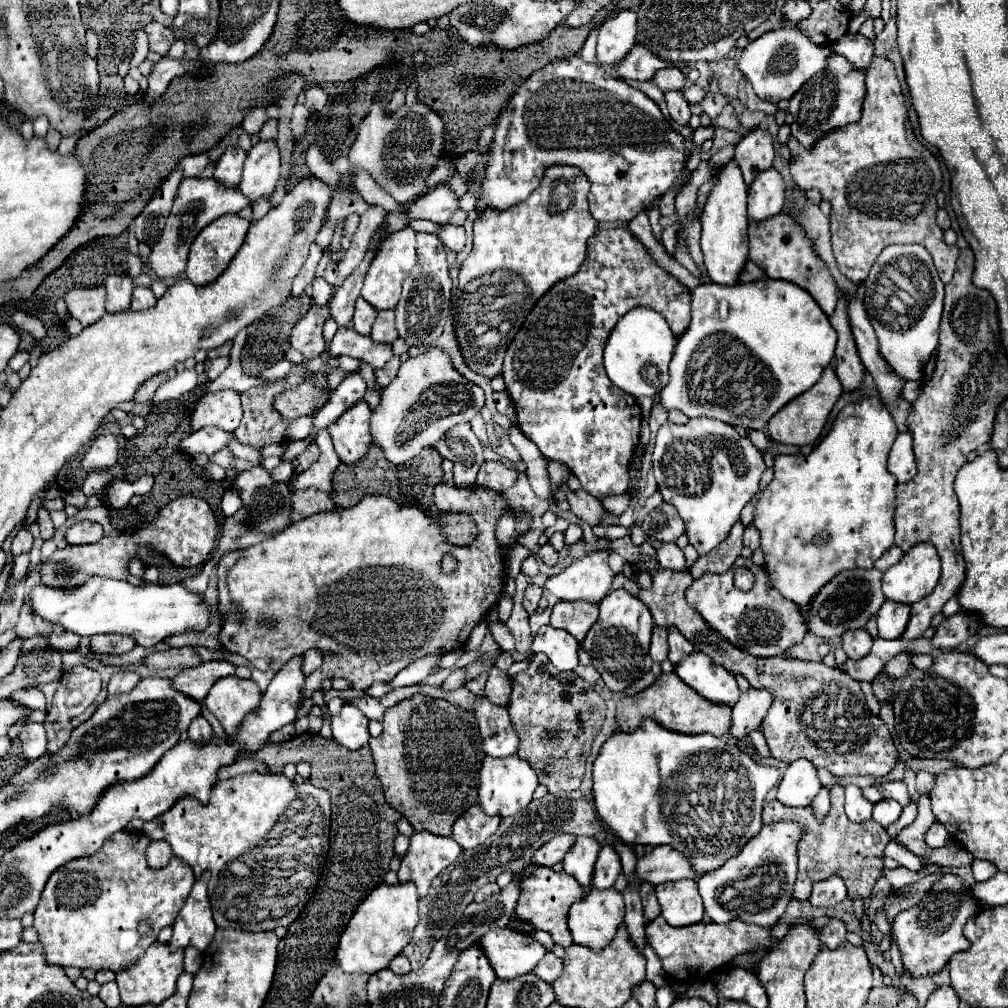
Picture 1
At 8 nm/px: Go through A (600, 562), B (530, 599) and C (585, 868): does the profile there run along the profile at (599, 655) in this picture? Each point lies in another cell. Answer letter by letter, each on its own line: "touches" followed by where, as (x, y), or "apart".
A: touches (603, 598)
B: apart
C: apart

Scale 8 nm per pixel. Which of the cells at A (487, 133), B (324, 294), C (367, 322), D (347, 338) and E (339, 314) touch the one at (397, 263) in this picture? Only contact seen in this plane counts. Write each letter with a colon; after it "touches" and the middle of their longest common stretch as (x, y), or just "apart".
A: apart
B: apart
C: touches (369, 303)
D: apart
E: touches (365, 272)

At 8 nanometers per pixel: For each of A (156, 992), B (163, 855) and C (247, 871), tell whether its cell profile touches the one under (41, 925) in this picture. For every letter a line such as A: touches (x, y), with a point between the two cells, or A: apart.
A: touches (138, 959)
B: touches (147, 862)
C: touches (186, 863)

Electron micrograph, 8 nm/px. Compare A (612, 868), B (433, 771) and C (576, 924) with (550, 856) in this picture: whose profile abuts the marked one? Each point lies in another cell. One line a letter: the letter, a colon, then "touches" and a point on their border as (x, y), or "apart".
A: apart
B: apart
C: apart

